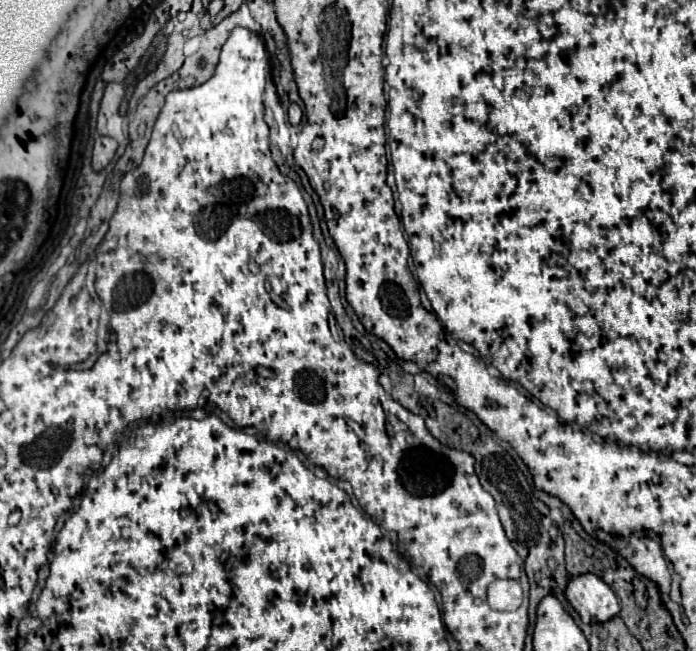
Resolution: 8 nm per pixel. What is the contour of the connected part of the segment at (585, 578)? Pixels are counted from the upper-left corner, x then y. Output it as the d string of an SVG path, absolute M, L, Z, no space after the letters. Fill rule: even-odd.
M581 574L571 578L565 592L583 622L607 622L621 612L619 598L599 576Z

